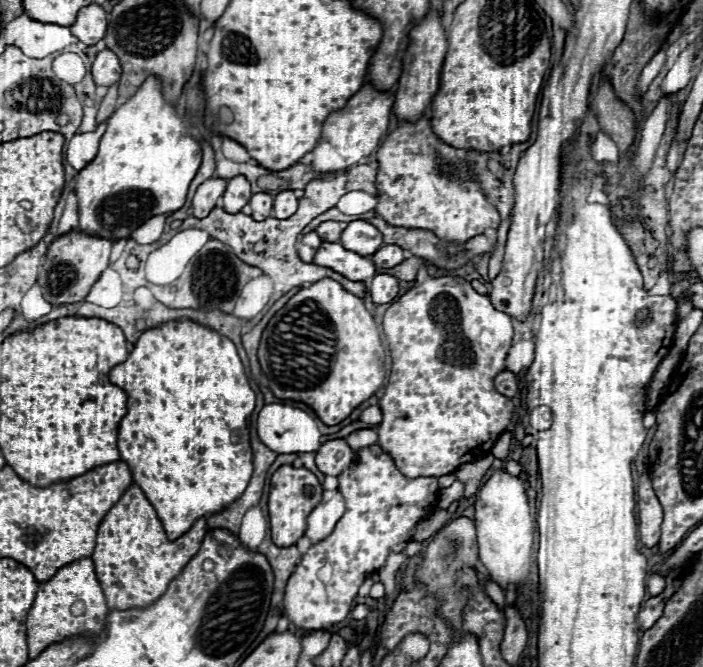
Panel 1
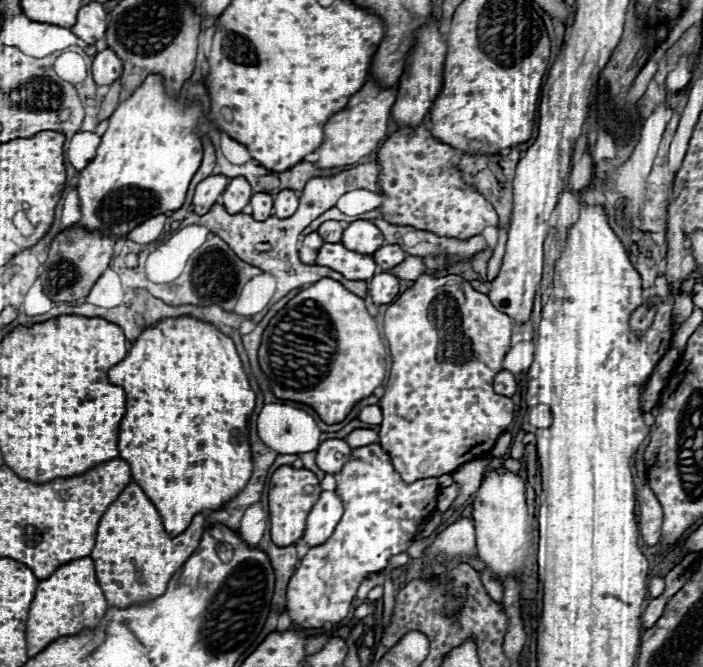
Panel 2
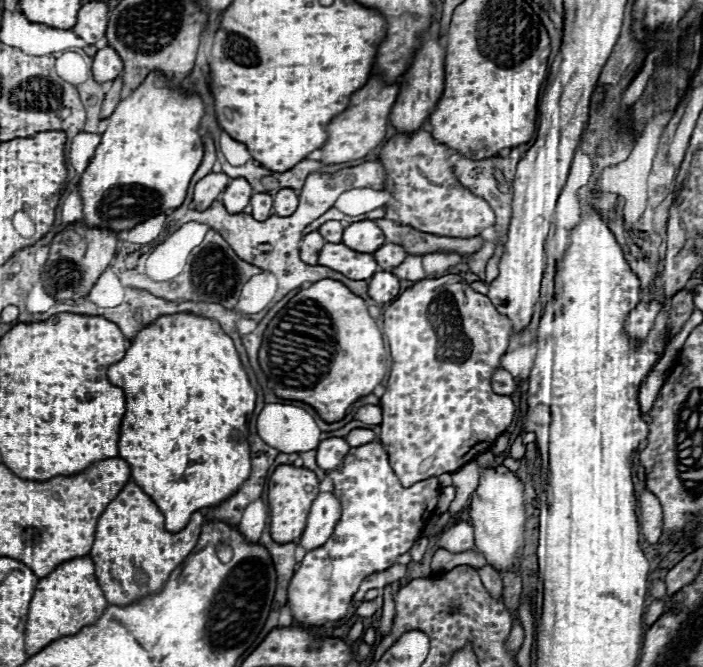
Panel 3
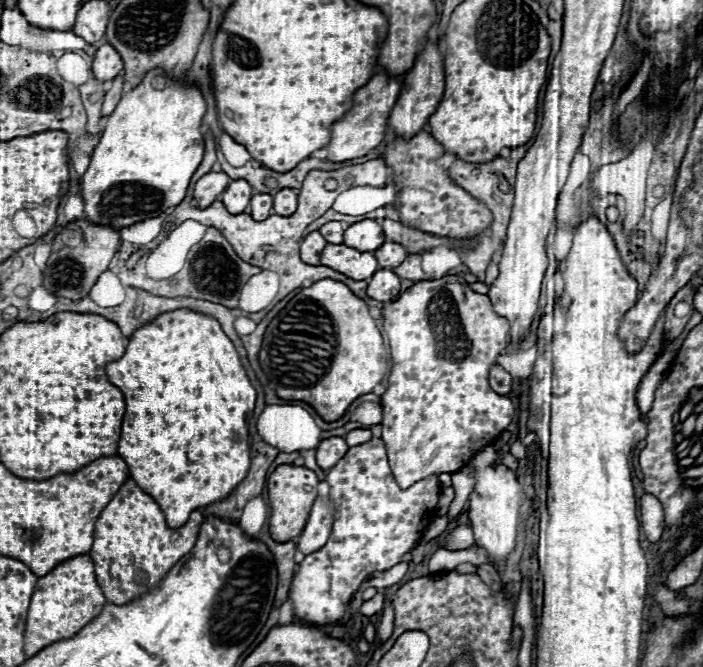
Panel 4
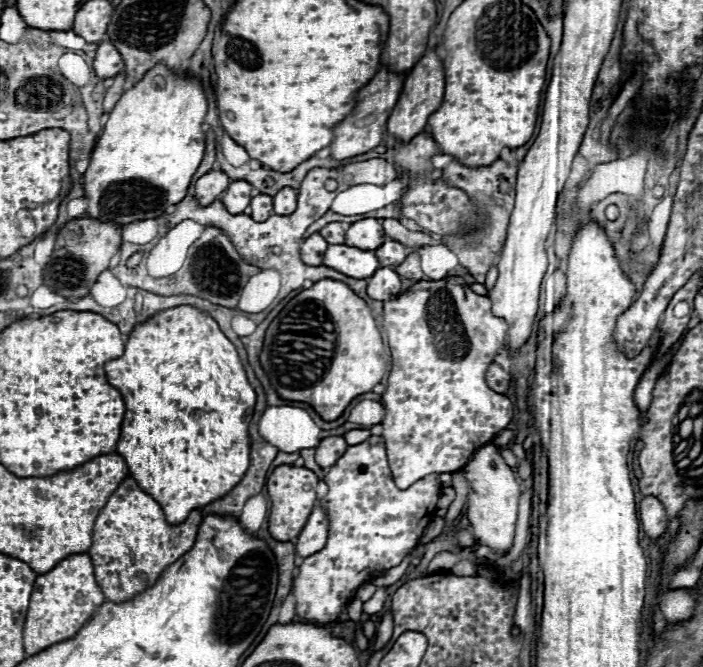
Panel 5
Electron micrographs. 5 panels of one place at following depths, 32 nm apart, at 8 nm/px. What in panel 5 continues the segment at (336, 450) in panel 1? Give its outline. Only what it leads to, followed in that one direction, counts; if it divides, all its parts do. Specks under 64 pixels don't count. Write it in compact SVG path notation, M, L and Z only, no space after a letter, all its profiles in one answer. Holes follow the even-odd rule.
M330 436L324 438L318 446L316 446L316 462L322 468L330 468L344 452L346 452L348 444L344 442L342 436Z

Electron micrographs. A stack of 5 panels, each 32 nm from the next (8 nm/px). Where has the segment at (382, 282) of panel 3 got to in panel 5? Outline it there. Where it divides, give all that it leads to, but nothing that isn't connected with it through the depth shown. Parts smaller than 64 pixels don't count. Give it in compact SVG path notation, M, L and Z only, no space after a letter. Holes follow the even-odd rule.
M378 268L368 280L368 296L374 300L392 300L400 294L400 276L392 268Z

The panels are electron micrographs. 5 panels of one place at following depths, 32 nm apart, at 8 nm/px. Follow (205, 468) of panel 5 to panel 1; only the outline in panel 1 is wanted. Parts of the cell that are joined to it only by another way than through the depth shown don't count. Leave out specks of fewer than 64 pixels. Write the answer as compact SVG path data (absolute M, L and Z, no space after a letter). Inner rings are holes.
M176 320L176 322L166 322L162 324L160 328L154 328L154 330L148 330L140 336L140 340L134 344L134 350L132 354L128 356L128 360L124 364L118 364L116 368L112 368L110 372L110 380L112 384L116 384L118 388L122 388L128 396L128 414L122 418L120 422L120 432L118 432L118 450L120 450L120 458L122 462L128 464L130 472L132 472L132 478L134 478L134 484L144 492L144 496L150 500L150 504L154 506L154 510L158 512L162 524L164 524L164 530L168 534L170 540L176 540L180 538L182 534L186 534L194 524L196 520L200 518L208 518L216 512L222 512L224 508L228 508L228 504L236 502L244 488L248 486L250 482L250 476L252 476L252 448L250 448L250 430L248 430L248 418L250 414L254 412L254 404L256 404L256 394L252 392L250 384L248 384L248 378L246 378L246 372L244 372L244 366L240 362L240 356L232 344L232 340L220 336L218 332L210 330L210 328L204 328L192 320Z

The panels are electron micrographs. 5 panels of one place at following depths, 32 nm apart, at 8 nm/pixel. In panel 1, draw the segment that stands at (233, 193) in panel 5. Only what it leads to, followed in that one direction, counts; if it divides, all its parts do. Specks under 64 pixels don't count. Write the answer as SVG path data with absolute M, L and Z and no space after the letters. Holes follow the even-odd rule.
M234 176L232 180L228 180L226 192L222 196L222 206L228 214L236 214L248 204L250 196L250 182L244 176Z

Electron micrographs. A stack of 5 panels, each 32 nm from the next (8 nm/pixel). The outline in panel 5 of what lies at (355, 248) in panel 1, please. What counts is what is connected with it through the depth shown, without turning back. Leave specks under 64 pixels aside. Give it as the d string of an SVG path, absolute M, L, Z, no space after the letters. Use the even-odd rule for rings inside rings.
M364 218L360 222L354 222L346 232L346 244L352 244L354 248L365 251L380 248L384 240L386 234L380 228L380 222L376 218Z

